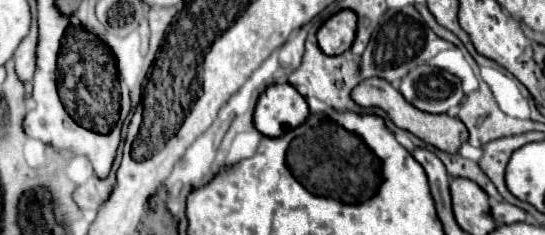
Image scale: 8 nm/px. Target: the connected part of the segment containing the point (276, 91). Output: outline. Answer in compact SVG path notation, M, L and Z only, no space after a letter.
M274 84L268 86L260 96L254 112L256 128L268 136L278 138L292 128L298 128L308 120L310 108L304 96L290 84Z

